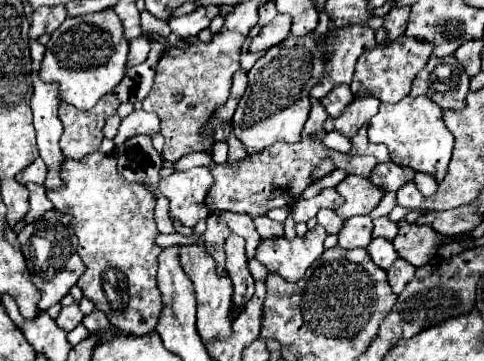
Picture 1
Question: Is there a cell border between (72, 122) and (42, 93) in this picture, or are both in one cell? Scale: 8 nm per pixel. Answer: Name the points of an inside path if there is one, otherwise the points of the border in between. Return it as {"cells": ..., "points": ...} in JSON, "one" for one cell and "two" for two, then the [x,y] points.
{"cells":"two","points":[[62,101],[59,104],[58,115],[64,128],[60,139],[60,147],[64,158]]}

